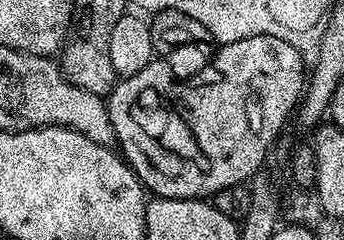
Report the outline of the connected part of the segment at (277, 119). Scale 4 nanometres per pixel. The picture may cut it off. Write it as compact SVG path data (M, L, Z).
M251 36L219 45L215 50L212 64L181 84L172 77L172 68L166 61L153 58L133 77L121 79L107 97L115 143L153 197L208 198L218 190L226 190L226 186L251 181L265 167L270 146L285 131L284 123L302 99L306 64L304 68L301 49L290 46L290 42L273 36Z

